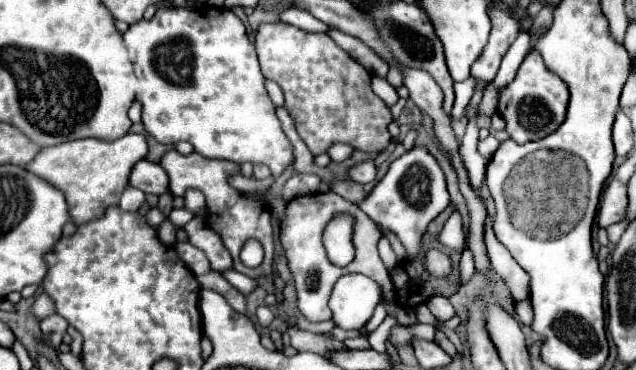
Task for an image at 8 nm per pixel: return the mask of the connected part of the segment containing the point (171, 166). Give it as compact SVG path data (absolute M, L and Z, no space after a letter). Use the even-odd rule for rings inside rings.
M175 149L167 151L161 157L161 167L167 171L169 175L169 191L177 197L183 195L187 187L195 187L201 189L205 193L207 199L207 209L209 209L209 217L207 223L213 231L217 231L223 237L223 245L229 249L231 257L233 257L233 269L241 271L253 279L261 277L261 275L269 275L271 273L271 263L273 263L273 227L271 227L271 215L269 209L265 205L261 205L259 201L255 201L251 195L239 193L233 187L229 187L227 177L233 173L239 173L239 165L231 165L231 161L215 161L215 159L207 159L199 153L191 153L191 155L181 155ZM253 237L259 239L261 245L265 247L265 259L259 267L249 269L241 263L239 259L239 251L243 247L243 243Z

